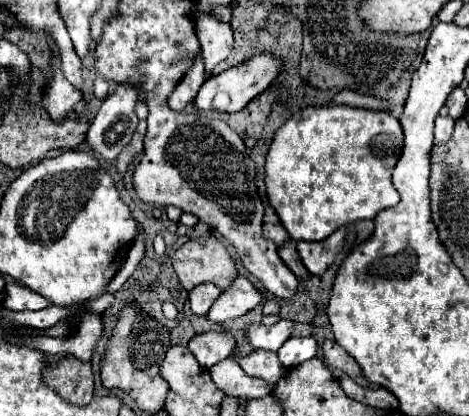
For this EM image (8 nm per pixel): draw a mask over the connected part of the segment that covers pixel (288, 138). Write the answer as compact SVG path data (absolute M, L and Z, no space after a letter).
M347 105L303 107L277 129L269 147L265 163L267 201L293 241L323 241L339 227L361 219L373 219L381 209L399 203L399 193L391 183L391 173L399 161L401 147L401 125L385 111L355 109Z

